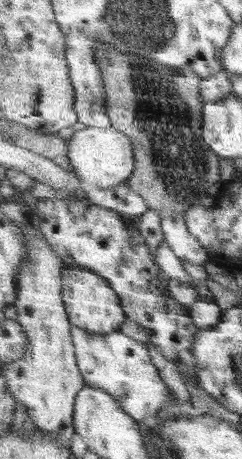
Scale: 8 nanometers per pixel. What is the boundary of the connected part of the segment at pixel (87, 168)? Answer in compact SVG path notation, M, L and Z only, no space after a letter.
M115 126L109 128L89 128L79 130L69 143L69 157L76 173L85 184L97 188L109 189L115 185L127 183L137 169L134 141L123 130Z

